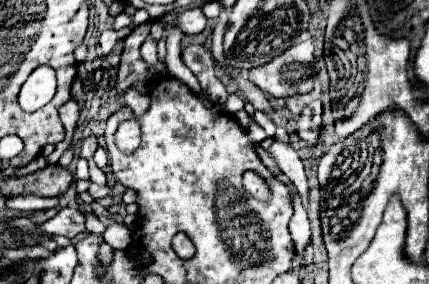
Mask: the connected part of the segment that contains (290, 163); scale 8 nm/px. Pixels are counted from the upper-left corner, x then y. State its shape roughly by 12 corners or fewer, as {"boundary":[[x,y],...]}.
{"boundary":[[275,142],[269,152],[309,206],[303,162],[289,144]]}

